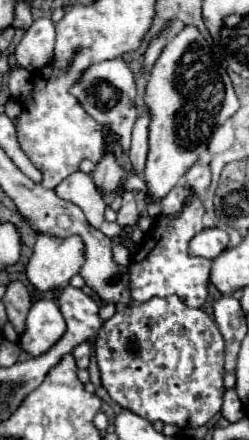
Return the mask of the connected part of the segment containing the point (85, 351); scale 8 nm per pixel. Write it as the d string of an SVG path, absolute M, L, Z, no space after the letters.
M84 342L84 344L78 344L74 348L74 358L76 358L76 364L78 368L88 368L88 360L90 360L90 346Z

